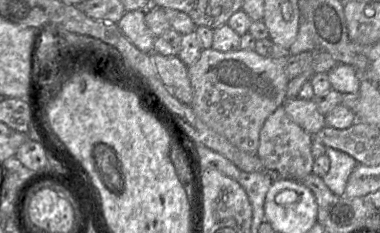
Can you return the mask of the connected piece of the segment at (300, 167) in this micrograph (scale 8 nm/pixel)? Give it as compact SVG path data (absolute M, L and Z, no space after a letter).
M283 105L278 107L266 119L260 131L257 155L262 161L265 171L271 173L274 179L284 178L289 180L301 180L305 176L311 174L315 160L311 153L312 137L312 135L307 133L287 115Z

